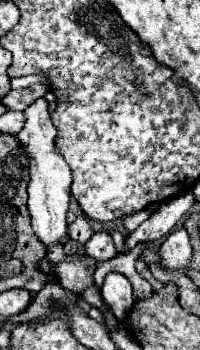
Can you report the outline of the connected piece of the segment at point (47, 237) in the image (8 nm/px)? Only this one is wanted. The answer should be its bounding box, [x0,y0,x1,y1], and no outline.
[17,99,71,265]

